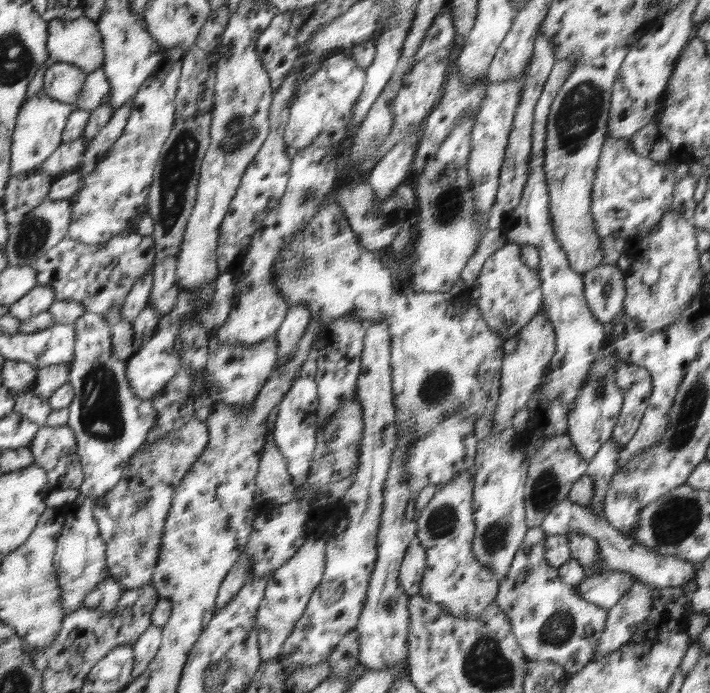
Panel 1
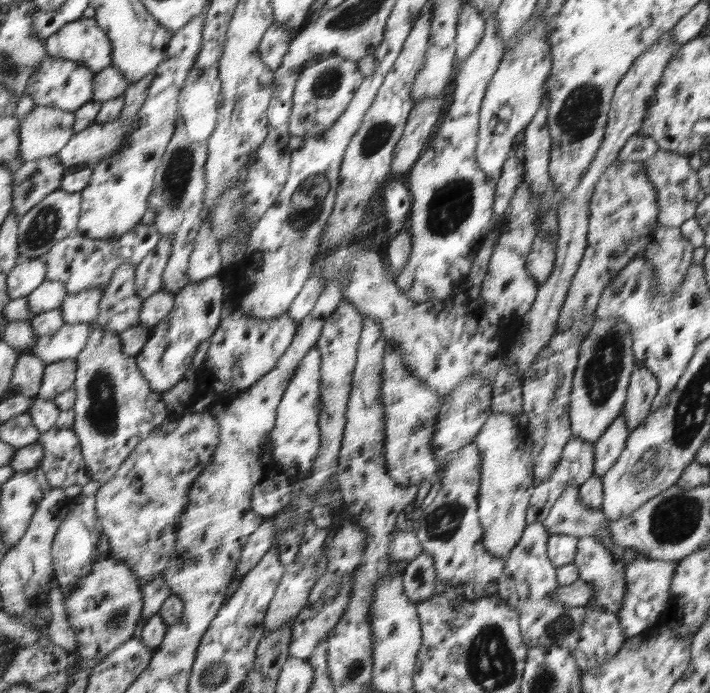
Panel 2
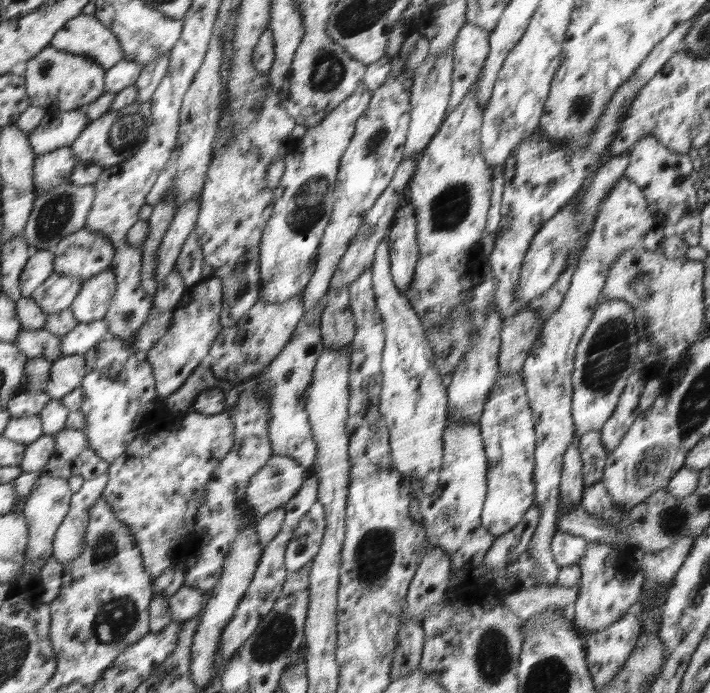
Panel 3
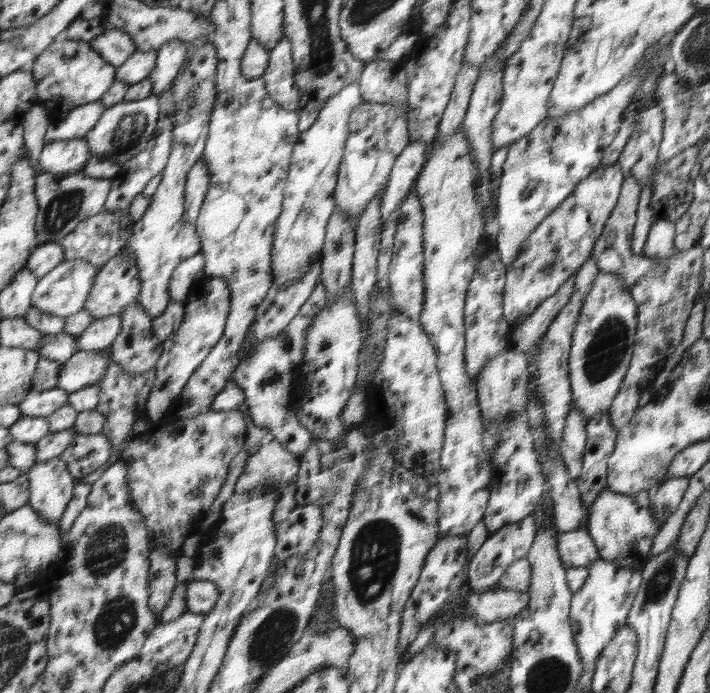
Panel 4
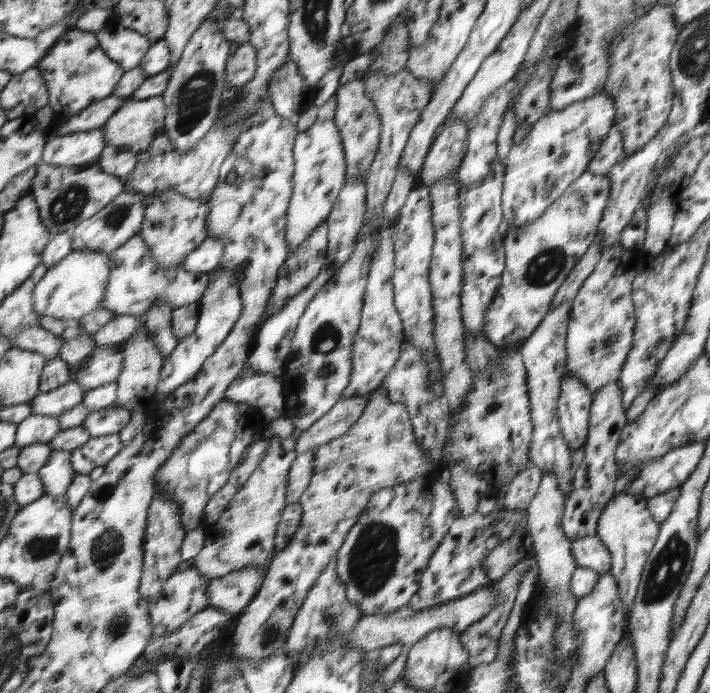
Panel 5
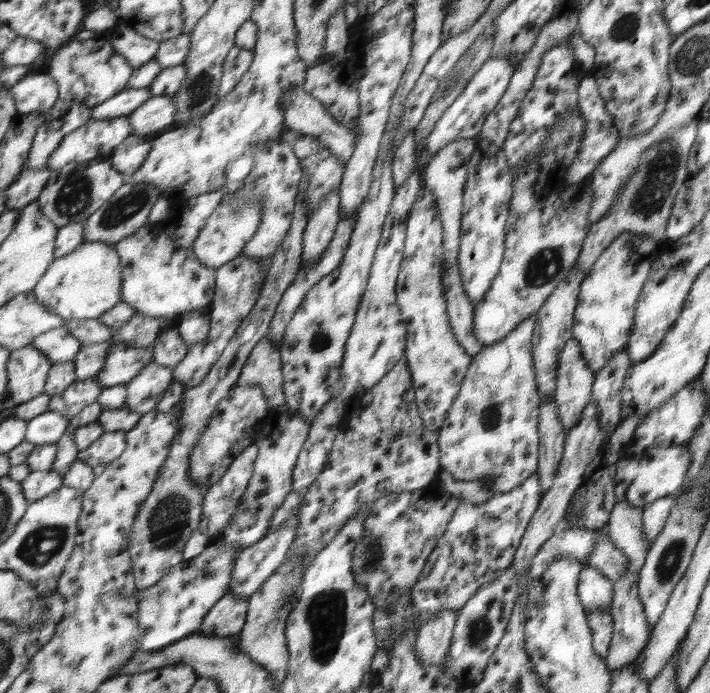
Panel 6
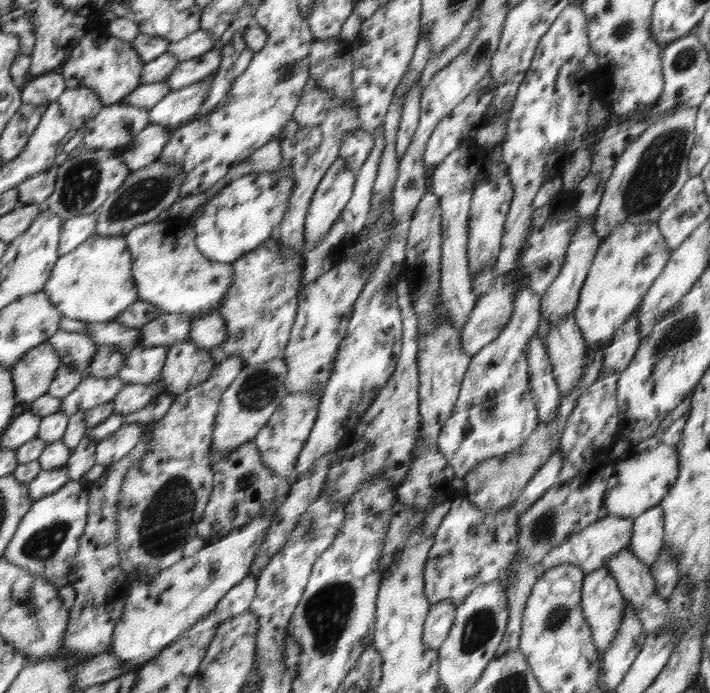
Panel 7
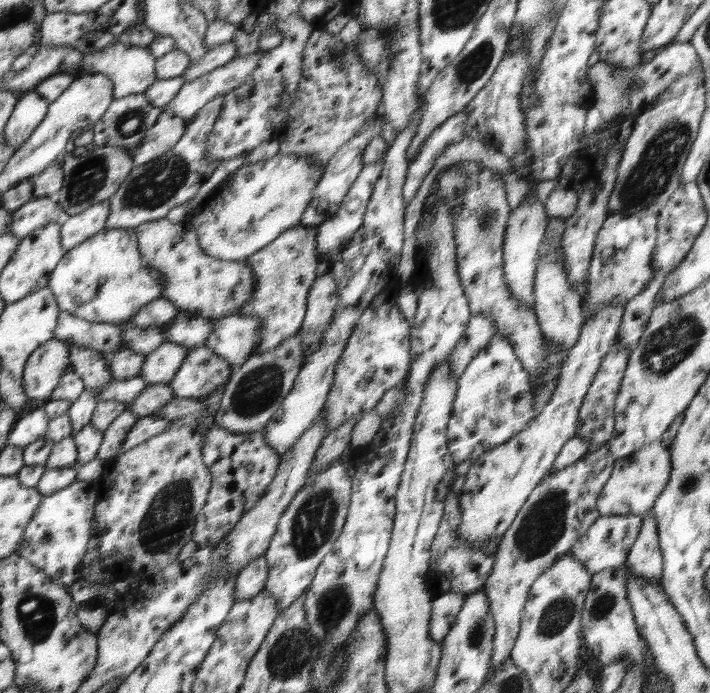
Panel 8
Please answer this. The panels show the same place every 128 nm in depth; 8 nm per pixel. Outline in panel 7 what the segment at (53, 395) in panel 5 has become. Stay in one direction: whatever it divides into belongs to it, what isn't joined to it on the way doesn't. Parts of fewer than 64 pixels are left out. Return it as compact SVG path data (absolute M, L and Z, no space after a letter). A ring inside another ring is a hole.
M86 376L83 383L71 395L63 398L62 411L71 417L83 410L113 401L130 382L118 377L98 378Z

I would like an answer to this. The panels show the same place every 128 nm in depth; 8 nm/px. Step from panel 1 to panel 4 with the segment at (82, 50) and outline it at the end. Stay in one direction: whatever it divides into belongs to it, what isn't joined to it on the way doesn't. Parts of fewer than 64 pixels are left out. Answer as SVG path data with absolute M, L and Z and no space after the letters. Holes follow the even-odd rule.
M78 17L64 33L66 40L89 42L108 62L121 67L139 51L135 38L124 28L114 26L108 19L94 20Z

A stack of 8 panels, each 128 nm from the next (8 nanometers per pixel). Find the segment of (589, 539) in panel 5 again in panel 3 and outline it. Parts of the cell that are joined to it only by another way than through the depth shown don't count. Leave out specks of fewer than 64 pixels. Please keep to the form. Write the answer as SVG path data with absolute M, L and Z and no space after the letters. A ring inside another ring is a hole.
M557 531L552 540L553 556L558 565L579 565L588 552L589 540L584 536Z

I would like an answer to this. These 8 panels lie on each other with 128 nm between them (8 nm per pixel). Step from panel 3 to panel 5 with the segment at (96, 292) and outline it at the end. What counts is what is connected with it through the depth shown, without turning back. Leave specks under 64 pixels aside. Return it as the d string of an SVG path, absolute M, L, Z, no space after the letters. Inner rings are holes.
M142 234L128 241L111 256L114 260L113 274L104 306L120 315L146 315L160 303L170 303L174 310L176 307L200 304L205 298L209 280L212 278L209 272L201 274L190 272L185 267L186 261L177 266L161 266L153 257L153 252Z

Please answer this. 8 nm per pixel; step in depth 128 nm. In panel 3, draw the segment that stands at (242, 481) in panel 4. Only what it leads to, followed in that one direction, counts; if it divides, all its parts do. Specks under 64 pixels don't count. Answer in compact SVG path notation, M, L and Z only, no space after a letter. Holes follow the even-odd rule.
M274 454L269 462L250 479L249 486L245 490L248 494L247 506L251 506L259 518L272 510L285 506L291 498L296 496L306 479L305 476L306 469L299 462L289 456Z

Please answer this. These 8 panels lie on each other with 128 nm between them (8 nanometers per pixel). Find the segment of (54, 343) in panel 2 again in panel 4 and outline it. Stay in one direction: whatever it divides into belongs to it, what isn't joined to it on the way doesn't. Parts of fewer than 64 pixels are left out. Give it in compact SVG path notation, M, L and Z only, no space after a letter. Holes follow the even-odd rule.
M122 315L96 320L91 327L79 337L79 347L82 351L102 351L112 348L123 329Z

